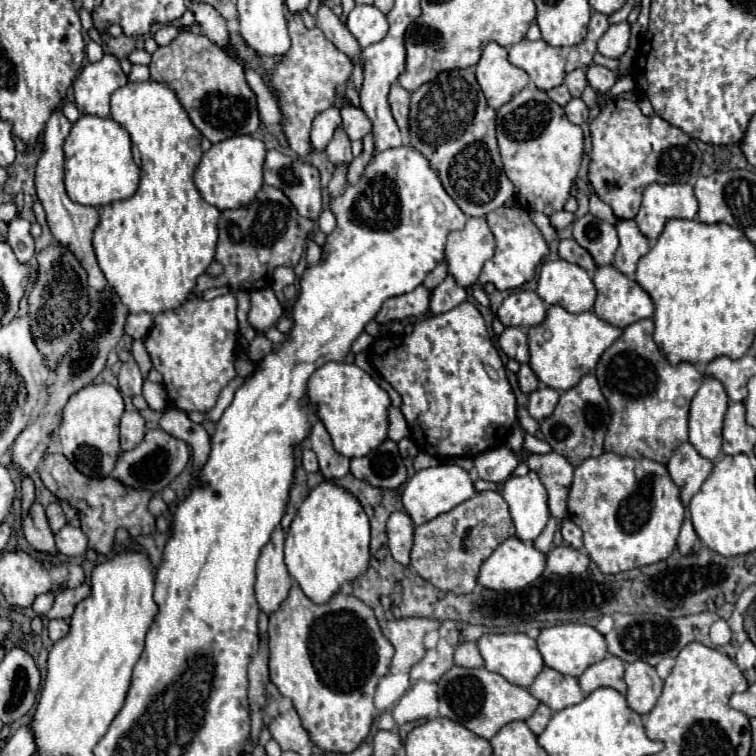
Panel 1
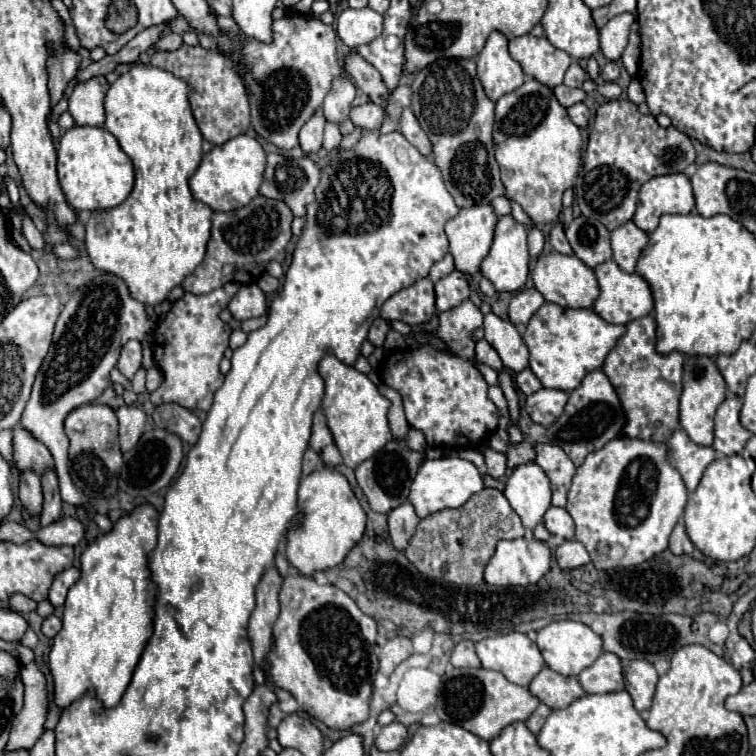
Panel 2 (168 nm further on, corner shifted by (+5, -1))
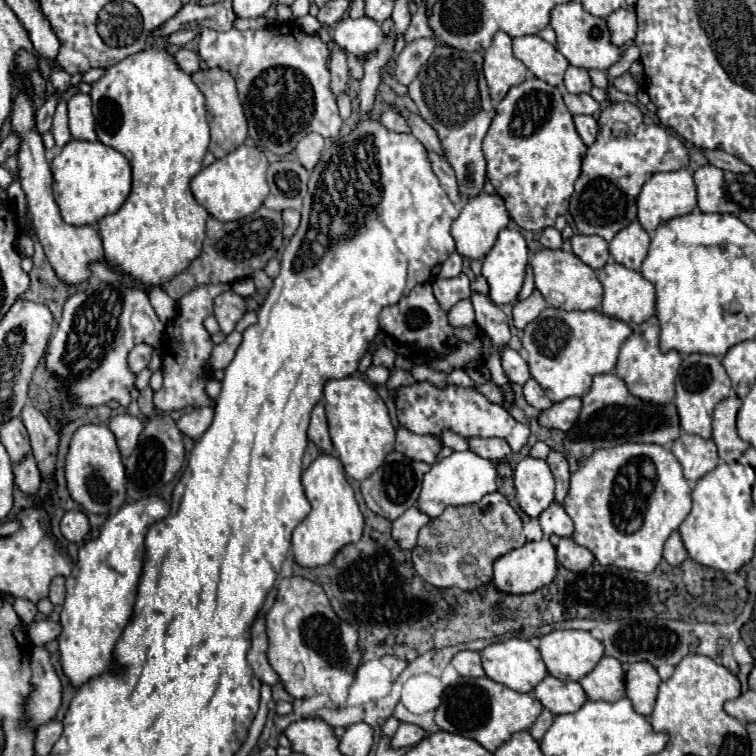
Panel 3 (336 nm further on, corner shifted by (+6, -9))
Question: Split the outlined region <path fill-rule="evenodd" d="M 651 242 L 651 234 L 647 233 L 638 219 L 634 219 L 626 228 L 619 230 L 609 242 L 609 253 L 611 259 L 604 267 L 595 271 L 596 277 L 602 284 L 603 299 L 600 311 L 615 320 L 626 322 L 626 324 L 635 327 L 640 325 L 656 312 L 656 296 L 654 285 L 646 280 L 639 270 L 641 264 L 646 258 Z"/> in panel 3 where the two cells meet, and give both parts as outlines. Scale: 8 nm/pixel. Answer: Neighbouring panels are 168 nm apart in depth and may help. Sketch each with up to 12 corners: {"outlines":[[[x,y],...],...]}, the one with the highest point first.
{"outlines":[[[638,219],[609,242],[611,259],[639,271],[651,242]],[[613,259],[600,307],[631,327],[655,315],[654,285]]]}

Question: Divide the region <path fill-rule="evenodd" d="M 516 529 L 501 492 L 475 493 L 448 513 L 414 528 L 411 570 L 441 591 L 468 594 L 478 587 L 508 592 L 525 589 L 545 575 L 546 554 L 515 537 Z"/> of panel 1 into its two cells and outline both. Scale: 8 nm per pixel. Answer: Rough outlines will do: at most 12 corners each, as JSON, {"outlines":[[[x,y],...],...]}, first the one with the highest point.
{"outlines":[[[501,492],[415,526],[410,568],[441,591],[478,589],[515,532]],[[505,539],[480,566],[478,587],[525,589],[545,575],[546,554]]]}

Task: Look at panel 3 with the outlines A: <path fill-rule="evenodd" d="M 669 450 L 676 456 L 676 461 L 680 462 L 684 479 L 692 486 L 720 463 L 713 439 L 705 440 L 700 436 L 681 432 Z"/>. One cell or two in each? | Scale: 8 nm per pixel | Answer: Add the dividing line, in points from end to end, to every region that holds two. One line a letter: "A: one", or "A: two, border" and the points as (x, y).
A: one

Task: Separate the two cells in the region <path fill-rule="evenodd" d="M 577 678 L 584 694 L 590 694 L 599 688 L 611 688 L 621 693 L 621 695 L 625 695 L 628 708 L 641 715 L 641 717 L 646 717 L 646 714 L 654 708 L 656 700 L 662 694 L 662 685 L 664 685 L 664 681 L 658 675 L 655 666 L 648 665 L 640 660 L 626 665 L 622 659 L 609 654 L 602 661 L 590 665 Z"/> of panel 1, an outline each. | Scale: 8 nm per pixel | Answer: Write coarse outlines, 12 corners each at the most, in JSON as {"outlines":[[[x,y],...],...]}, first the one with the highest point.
{"outlines":[[[607,657],[578,678],[584,694],[611,688],[625,695],[625,662]],[[625,666],[628,708],[646,717],[662,694],[655,666]]]}

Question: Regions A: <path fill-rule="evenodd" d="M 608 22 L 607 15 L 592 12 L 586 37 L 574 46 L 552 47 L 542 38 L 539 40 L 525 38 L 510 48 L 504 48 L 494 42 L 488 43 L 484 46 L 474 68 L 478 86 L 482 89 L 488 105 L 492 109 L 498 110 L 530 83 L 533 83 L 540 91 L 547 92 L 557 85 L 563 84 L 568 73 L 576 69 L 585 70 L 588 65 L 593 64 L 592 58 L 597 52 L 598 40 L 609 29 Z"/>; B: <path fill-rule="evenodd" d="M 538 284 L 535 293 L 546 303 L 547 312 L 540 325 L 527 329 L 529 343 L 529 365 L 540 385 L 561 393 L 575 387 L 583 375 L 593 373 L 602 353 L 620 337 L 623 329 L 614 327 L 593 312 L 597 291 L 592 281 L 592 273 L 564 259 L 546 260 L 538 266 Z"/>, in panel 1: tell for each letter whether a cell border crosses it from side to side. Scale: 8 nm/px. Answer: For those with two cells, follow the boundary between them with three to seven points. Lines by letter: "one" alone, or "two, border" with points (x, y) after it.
A: two, border (507, 48), (507, 60), (521, 68), (531, 82)
B: two, border (547, 306), (559, 304), (569, 312), (592, 310)

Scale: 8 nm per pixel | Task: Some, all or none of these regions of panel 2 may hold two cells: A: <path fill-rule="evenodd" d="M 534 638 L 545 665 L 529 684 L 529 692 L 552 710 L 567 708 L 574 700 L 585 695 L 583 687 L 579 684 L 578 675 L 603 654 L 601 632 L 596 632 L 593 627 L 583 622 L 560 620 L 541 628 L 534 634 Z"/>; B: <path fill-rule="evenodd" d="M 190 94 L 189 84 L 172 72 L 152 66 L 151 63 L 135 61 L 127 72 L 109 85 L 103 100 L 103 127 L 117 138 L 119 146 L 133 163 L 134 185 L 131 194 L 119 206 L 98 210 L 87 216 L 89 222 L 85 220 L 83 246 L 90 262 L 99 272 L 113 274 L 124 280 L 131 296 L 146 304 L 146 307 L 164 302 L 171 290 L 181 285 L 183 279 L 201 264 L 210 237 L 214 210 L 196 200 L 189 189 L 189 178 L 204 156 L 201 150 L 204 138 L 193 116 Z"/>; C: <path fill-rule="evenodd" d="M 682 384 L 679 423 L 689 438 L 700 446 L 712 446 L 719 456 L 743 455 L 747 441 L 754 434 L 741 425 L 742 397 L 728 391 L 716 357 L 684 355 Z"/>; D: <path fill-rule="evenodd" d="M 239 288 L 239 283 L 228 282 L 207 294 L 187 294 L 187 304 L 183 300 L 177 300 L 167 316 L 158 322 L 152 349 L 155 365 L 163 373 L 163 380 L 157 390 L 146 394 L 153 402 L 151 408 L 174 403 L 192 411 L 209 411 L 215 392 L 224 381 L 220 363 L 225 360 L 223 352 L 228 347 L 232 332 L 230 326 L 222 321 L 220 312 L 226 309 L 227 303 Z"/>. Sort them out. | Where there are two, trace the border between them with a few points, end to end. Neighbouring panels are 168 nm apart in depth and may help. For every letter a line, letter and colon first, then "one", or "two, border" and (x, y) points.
A: two, border (545, 665), (558, 673), (577, 677)
B: one
C: two, border (729, 392), (716, 408), (713, 417), (712, 445)
D: one

